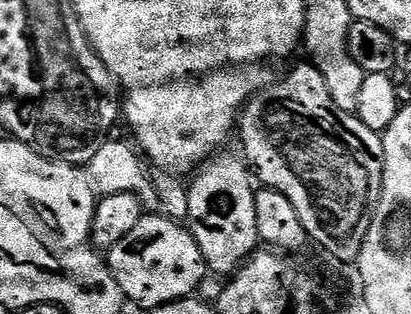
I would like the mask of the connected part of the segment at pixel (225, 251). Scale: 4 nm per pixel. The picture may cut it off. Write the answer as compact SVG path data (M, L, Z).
M218 153L204 160L188 180L184 222L203 253L206 268L212 274L214 271L229 277L258 250L259 229L255 221L255 183L251 172L240 154L225 154Z

